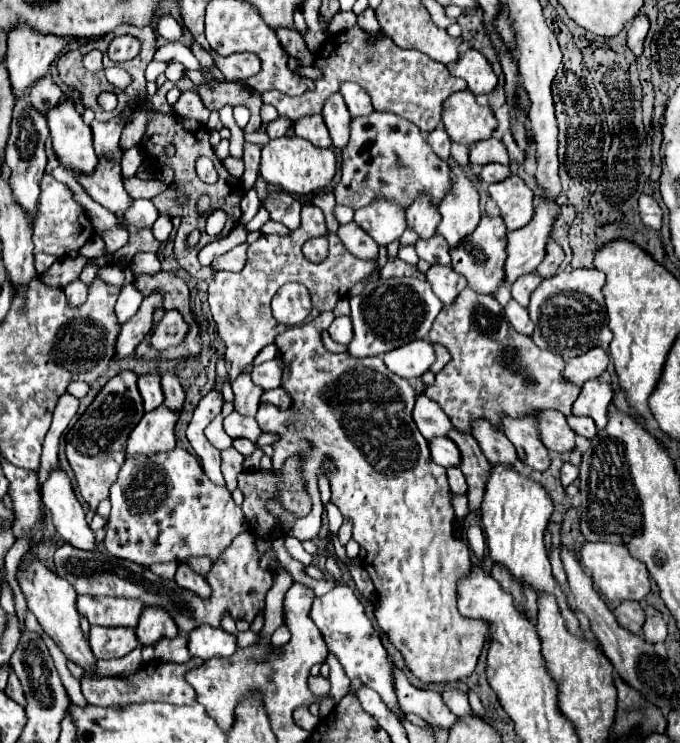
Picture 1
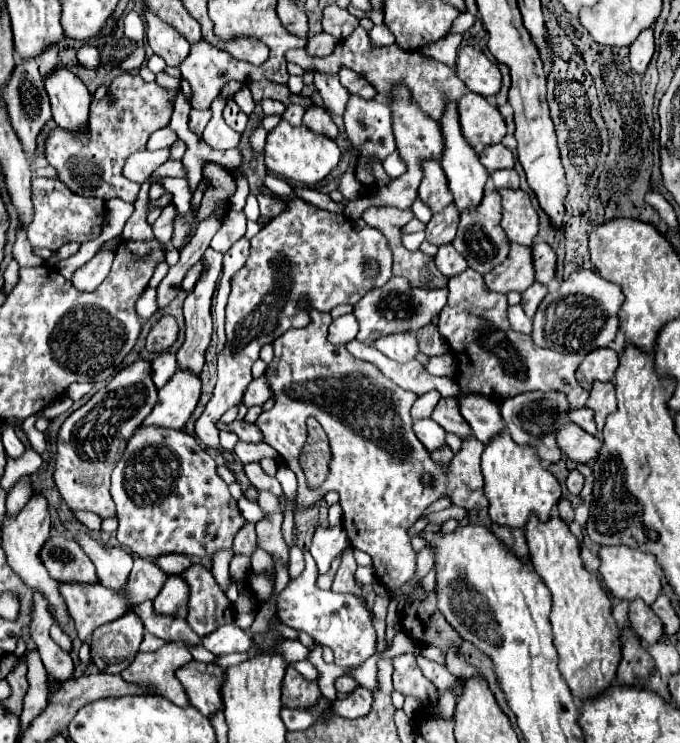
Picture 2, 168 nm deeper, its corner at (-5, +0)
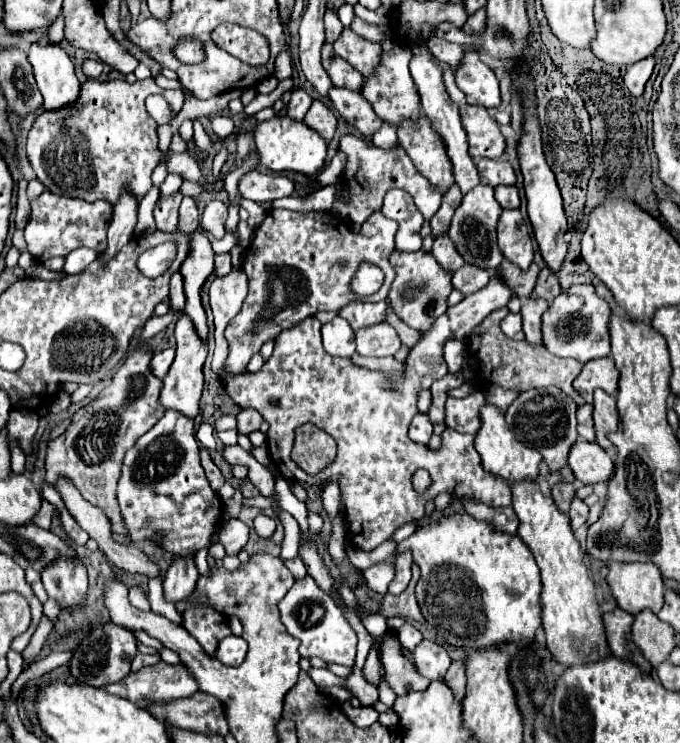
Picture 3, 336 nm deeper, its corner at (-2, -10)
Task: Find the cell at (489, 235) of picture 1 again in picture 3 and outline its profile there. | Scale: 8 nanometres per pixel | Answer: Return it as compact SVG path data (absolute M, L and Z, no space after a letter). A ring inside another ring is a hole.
M478 185L470 193L464 195L458 211L452 217L452 225L448 231L448 237L452 239L456 251L462 255L462 259L474 267L484 267L490 275L494 273L494 267L504 261L504 255L500 253L496 245L496 221L502 207L494 199L494 189L488 185Z

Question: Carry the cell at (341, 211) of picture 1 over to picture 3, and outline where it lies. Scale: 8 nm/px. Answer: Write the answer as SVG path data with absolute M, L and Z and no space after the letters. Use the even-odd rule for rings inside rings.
M252 171L252 173L248 173L248 175L244 175L240 179L238 189L246 199L262 203L262 201L270 201L270 199L280 199L280 197L292 195L294 183L288 177L262 173L262 171Z

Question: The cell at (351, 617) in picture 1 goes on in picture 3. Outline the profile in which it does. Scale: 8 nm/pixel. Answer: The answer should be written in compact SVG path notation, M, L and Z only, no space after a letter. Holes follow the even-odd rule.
M310 575L296 581L292 589L286 593L286 597L278 603L280 617L286 627L286 631L300 641L300 655L302 657L320 657L326 663L340 663L346 667L354 665L356 659L356 631L350 627L350 623L344 619L340 609L334 605L328 593L324 593Z

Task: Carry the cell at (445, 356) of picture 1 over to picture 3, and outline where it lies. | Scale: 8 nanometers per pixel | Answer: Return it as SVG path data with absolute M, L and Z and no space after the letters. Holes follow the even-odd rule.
M388 309L388 323L396 329L396 333L400 335L400 339L402 339L402 343L408 347L408 349L412 349L420 339L422 339L422 333L418 333L418 331L414 331L412 327L408 327L406 323L402 323L390 309Z

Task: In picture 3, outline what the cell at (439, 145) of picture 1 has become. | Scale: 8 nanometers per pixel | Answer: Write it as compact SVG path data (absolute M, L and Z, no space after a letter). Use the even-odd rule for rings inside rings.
M396 45L392 51L386 51L382 55L382 61L376 69L376 73L372 77L368 77L364 81L364 87L362 87L362 95L368 99L368 103L374 107L376 115L398 127L404 119L412 119L416 121L420 117L420 99L418 99L418 89L414 87L414 81L410 77L410 71L408 71L408 65L410 65L410 47L404 47L404 45Z

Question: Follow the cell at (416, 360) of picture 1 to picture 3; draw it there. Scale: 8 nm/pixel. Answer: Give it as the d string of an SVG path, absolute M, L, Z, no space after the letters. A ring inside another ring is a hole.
M380 323L356 331L356 345L356 351L364 357L394 357L402 341L388 323Z

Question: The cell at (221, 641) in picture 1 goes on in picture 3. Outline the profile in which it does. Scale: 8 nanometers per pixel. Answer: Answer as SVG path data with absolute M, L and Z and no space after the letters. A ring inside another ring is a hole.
M228 635L224 637L220 643L218 643L218 649L216 649L216 659L222 661L224 665L240 665L246 657L246 651L248 651L248 645L242 637L236 637L236 635Z

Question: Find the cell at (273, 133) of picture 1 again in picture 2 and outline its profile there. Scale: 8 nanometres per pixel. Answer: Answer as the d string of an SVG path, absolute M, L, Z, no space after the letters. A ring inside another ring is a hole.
M287 105L285 113L283 113L283 119L289 121L291 125L299 125L303 115L305 115L305 109L301 105Z

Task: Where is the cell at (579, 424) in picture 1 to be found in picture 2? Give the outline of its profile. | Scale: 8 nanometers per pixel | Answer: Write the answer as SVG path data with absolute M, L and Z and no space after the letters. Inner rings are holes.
M581 407L581 409L573 409L569 413L569 419L573 423L577 423L581 429L585 429L591 435L597 435L597 427L595 427L595 419L593 419L593 411L589 407Z

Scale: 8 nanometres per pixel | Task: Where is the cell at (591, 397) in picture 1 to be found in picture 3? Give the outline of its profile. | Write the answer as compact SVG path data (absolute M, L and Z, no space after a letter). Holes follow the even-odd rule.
M594 391L594 427L596 427L596 443L602 449L612 447L606 433L614 431L618 425L616 399L604 391Z

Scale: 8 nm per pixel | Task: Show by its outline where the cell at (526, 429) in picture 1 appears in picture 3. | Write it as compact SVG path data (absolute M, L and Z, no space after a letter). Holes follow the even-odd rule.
M558 387L522 391L506 411L506 423L516 439L530 449L542 453L550 471L560 471L566 465L568 451L576 443L576 403Z

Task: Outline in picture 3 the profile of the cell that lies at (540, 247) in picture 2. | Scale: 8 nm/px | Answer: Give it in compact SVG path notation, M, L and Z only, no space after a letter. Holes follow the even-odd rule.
M502 261L502 265L496 269L498 275L502 277L502 281L518 293L520 299L530 299L534 287L536 287L536 279L538 279L538 273L540 273L540 267L536 263L530 265L530 269L526 271L518 271L518 267L514 267L514 263L510 261Z

